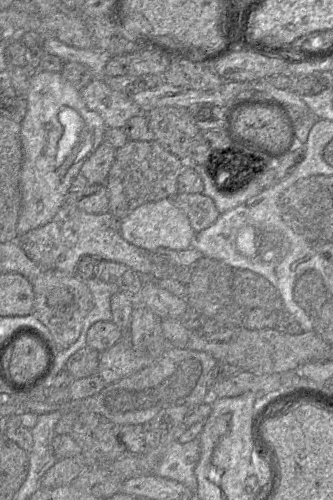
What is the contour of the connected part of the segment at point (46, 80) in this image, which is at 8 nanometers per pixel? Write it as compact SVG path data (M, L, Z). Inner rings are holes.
M44 70L32 72L29 87L24 95L26 114L20 123L22 166L20 171L21 207L17 222L18 236L50 222L65 203L74 177L84 162L103 143L106 125L102 117L85 104L81 90L68 83L61 73Z

